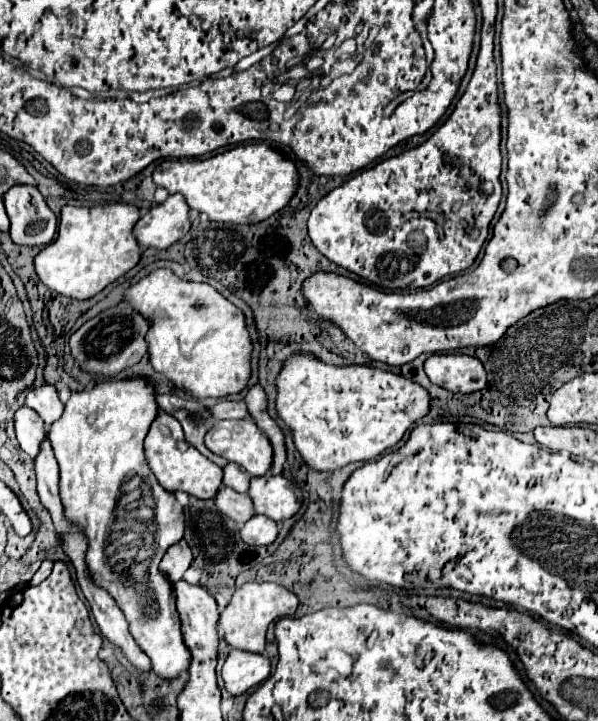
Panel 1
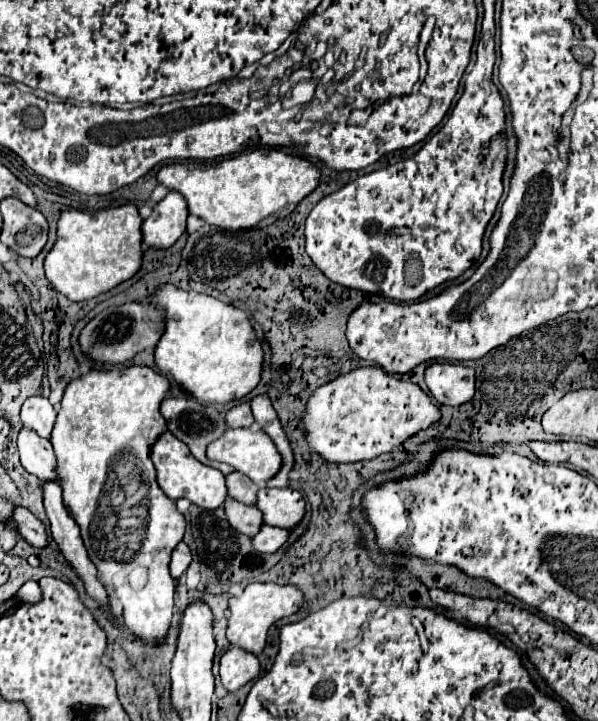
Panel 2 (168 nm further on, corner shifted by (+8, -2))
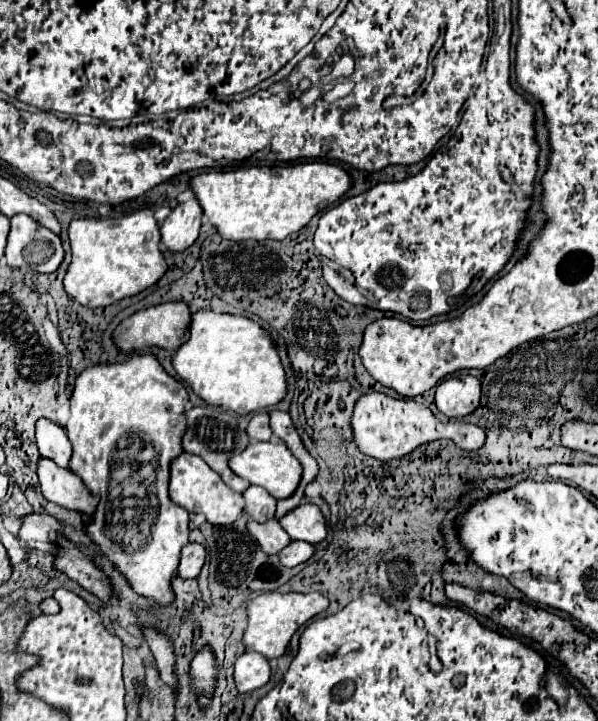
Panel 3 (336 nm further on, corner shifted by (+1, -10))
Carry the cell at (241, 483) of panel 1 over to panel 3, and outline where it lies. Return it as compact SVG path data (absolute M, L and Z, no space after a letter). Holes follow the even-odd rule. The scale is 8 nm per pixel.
M251 485L243 493L243 499L245 499L245 513L249 513L251 519L263 523L275 517L275 499L263 487Z

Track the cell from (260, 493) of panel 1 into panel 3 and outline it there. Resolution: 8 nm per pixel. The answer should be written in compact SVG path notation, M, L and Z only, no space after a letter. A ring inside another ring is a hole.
M303 503L301 507L295 507L293 511L285 513L279 523L291 539L301 539L313 545L321 543L327 535L323 513L317 505L311 503Z

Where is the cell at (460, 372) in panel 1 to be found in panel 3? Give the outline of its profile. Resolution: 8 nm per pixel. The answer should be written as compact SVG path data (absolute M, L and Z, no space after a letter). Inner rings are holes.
M473 375L447 377L437 385L435 403L447 417L465 417L479 407L481 383Z

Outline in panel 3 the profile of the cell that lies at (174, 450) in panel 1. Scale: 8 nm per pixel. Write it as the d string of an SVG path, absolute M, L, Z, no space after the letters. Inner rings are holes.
M183 451L179 457L171 461L171 481L169 481L169 497L179 507L189 513L203 513L213 525L229 525L243 511L243 495L229 489L223 479L197 455Z

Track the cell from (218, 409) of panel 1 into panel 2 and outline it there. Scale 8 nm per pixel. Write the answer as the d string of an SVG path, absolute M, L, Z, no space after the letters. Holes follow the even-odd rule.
M240 403L240 405L232 407L232 409L226 413L226 425L232 427L232 429L254 425L254 415L252 415L252 411L250 411L250 403Z

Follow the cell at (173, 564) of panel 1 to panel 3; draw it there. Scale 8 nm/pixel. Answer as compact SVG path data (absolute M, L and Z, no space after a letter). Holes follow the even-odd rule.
M189 543L181 551L181 563L179 563L179 577L181 579L195 579L205 563L205 549L201 545Z

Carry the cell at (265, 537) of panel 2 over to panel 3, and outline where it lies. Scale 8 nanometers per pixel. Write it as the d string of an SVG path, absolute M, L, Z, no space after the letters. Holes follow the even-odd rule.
M291 541L283 551L277 553L277 559L283 567L297 567L305 563L313 555L315 547L305 541Z

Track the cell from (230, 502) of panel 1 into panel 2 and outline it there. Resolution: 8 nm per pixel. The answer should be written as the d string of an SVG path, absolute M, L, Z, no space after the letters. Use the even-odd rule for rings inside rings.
M226 499L224 507L226 507L228 521L236 531L242 531L248 537L254 537L260 531L264 519L262 519L262 511L258 511L258 507L242 505L242 503L230 501L230 499Z

